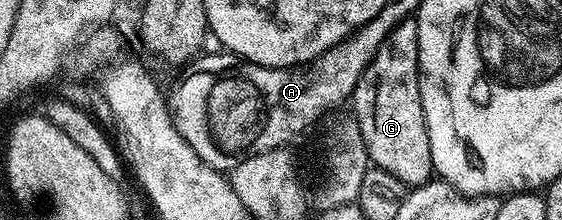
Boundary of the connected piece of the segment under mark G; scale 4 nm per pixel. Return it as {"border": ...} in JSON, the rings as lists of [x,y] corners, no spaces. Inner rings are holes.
{"border":[[[415,19],[400,20],[388,31],[388,36],[374,54],[366,70],[362,70],[362,78],[358,78],[356,89],[352,91],[350,105],[351,115],[360,127],[364,144],[368,148],[368,159],[375,167],[389,172],[406,186],[427,184],[433,179],[432,155],[430,154],[430,138],[426,130],[426,118],[422,110],[420,97],[420,63],[418,62],[418,30]]]}

